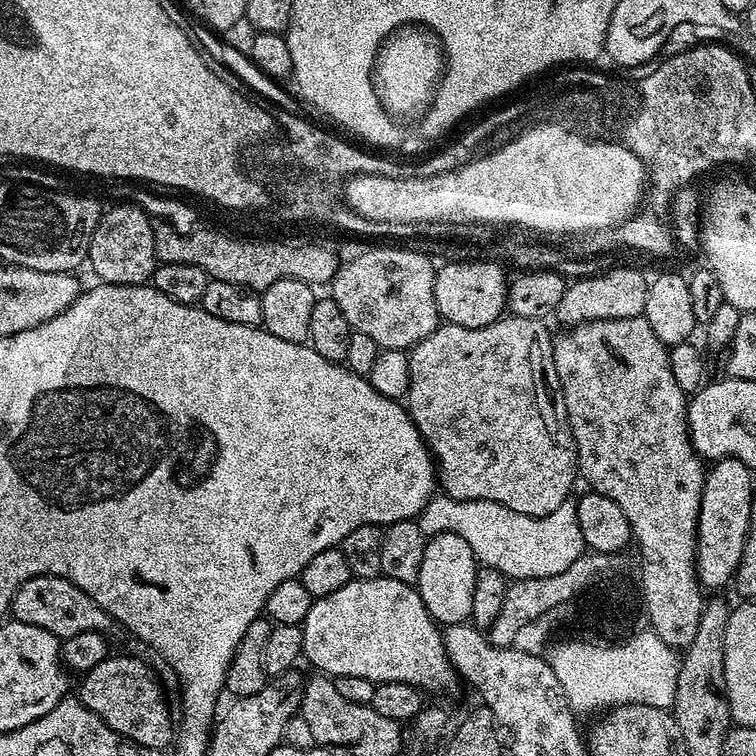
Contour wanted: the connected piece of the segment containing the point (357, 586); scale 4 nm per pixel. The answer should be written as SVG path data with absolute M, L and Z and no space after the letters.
M379 575L369 580L358 580L353 578L346 586L342 586L342 590L334 590L334 594L326 594L319 598L313 599L310 606L310 614L306 614L303 625L304 629L304 655L305 661L309 660L313 664L317 673L333 678L337 676L349 676L350 678L370 678L374 683L385 684L386 682L402 682L408 684L412 688L419 688L421 693L428 692L448 692L455 686L458 681L458 673L452 666L452 662L448 657L448 651L444 645L444 634L441 625L433 620L432 615L426 610L426 606L422 602L419 591L413 585L406 582L394 582L394 578L386 578Z

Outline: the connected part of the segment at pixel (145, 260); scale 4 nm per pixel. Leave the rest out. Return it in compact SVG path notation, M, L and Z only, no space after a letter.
M134 202L107 209L90 238L87 263L92 264L95 279L105 284L148 284L158 263L153 217Z

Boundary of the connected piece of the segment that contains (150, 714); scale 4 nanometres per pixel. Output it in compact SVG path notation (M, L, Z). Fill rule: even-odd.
M108 655L94 670L83 673L78 699L110 730L144 748L167 749L174 740L174 716L168 713L156 676L136 656Z

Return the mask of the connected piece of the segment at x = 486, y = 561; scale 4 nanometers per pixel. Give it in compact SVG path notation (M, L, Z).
M443 494L433 495L416 518L419 529L426 538L437 536L438 533L454 533L464 538L474 551L477 561L481 565L498 569L510 580L540 578L564 572L572 562L586 550L582 530L578 525L575 501L569 500L544 516L530 516L518 514L510 510L505 504L490 502L489 499L456 500Z

